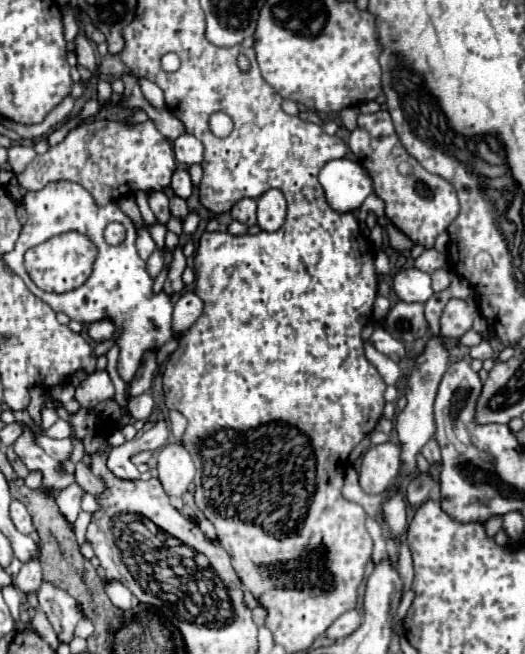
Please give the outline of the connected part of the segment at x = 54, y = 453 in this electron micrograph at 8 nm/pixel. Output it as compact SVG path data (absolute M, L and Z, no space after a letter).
M37 435L37 443L55 461L67 461L71 457L71 451L73 451L73 441L71 439L51 439L47 435Z

